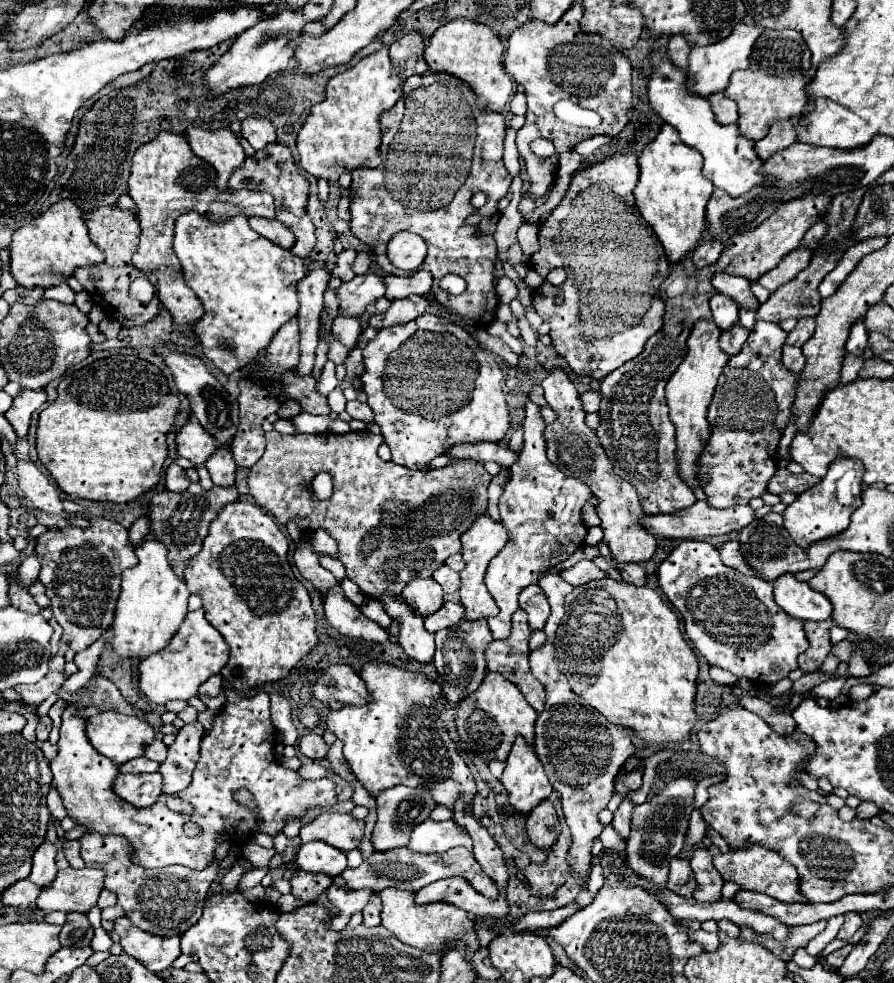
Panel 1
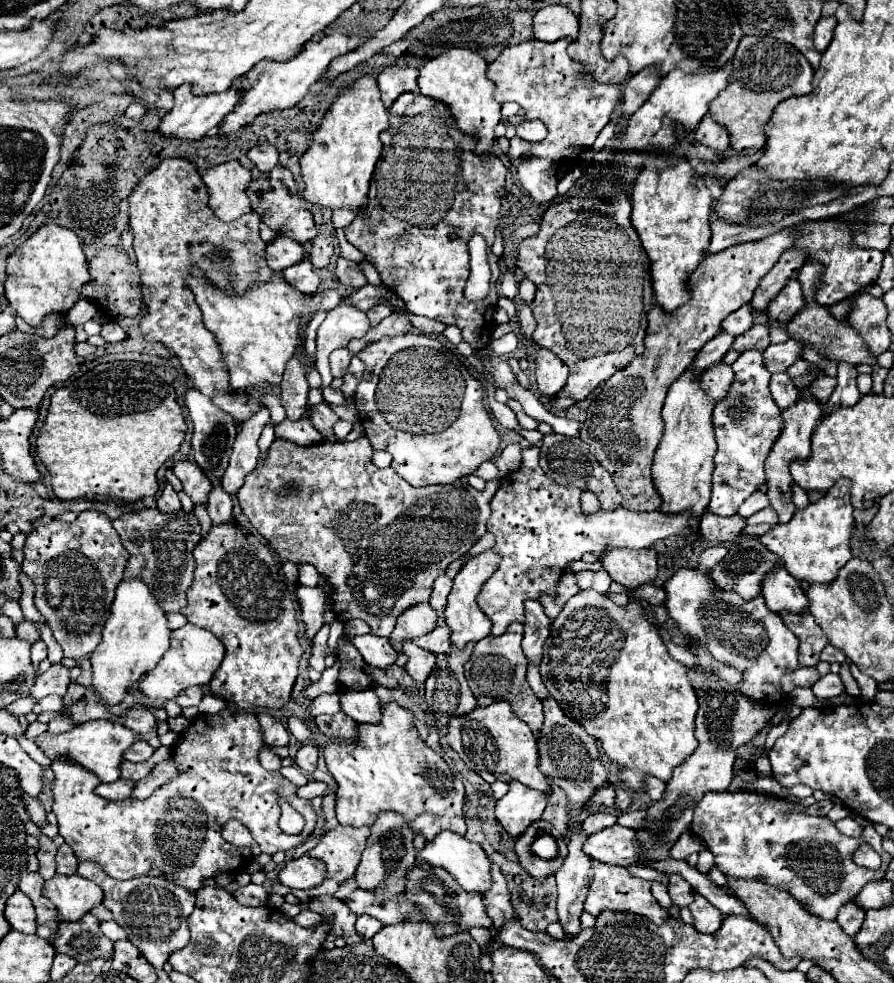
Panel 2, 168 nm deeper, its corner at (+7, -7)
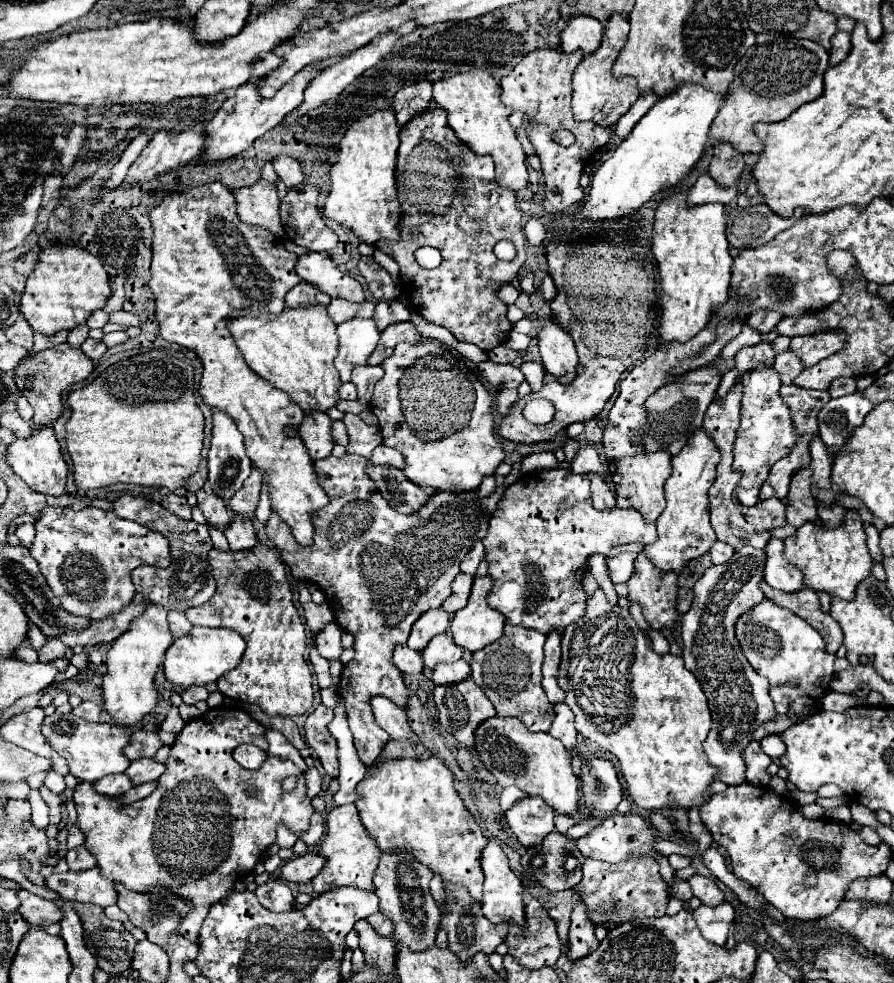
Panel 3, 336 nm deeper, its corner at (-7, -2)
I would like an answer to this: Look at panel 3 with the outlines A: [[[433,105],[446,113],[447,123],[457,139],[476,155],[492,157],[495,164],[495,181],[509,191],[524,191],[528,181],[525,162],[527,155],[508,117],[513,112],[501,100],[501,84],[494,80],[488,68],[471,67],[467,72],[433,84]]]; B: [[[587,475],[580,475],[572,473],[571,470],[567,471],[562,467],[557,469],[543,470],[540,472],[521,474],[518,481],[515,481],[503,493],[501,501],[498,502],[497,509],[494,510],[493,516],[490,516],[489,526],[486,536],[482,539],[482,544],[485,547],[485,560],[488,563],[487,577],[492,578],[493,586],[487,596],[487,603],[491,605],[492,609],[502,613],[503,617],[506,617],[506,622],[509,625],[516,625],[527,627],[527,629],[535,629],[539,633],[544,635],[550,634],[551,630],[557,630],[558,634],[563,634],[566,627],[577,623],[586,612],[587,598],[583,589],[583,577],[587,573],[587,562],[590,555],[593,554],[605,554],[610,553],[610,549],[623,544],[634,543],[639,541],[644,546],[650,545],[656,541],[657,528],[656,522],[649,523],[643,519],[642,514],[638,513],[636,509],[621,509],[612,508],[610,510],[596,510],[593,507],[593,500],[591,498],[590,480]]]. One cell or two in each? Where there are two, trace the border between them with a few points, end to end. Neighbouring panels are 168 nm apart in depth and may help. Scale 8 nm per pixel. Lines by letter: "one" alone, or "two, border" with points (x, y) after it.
A: one
B: one

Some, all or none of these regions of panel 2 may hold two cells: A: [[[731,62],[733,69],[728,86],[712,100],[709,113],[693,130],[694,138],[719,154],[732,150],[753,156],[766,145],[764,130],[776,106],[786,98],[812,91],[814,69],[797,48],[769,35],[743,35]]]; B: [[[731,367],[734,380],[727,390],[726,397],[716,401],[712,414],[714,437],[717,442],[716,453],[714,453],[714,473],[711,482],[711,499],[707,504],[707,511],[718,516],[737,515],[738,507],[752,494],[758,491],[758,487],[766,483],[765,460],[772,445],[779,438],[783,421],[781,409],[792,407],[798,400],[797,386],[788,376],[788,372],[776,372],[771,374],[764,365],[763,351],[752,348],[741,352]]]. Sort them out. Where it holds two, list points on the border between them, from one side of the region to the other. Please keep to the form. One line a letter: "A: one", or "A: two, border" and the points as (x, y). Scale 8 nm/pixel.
A: two, border (709, 112), (711, 117), (727, 131), (730, 149)
B: two, border (771, 374), (768, 385), (769, 391), (775, 404), (780, 409)

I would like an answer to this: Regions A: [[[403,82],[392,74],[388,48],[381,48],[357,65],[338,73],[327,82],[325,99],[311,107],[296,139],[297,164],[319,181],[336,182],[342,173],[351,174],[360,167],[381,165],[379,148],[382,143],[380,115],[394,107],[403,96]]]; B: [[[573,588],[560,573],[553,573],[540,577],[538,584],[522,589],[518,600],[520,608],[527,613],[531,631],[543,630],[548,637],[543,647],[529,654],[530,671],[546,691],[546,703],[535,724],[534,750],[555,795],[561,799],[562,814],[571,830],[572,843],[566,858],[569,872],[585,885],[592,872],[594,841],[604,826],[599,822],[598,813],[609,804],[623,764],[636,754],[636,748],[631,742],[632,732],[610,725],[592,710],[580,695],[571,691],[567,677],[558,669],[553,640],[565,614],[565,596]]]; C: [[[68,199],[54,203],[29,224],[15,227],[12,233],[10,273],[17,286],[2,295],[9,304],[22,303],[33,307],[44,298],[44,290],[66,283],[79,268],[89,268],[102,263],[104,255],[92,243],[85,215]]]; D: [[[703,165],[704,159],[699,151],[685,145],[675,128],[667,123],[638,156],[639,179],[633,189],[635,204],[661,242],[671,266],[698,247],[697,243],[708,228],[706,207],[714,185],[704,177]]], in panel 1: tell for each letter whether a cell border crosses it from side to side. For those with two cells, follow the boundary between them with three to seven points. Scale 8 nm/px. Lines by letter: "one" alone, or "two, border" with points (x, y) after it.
A: one
B: two, border (538, 584), (549, 606), (549, 614), (543, 629)
C: two, border (17, 286), (25, 286), (28, 289), (39, 286), (44, 289)
D: one

